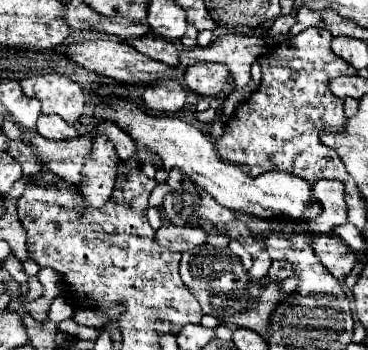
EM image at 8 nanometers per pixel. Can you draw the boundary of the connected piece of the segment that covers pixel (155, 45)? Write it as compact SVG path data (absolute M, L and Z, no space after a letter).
M145 35L145 37L137 37L137 39L129 39L127 43L133 45L139 53L143 53L149 59L163 61L169 67L177 65L179 49L173 43L165 41L165 39L159 39L159 37L153 37L153 35Z

